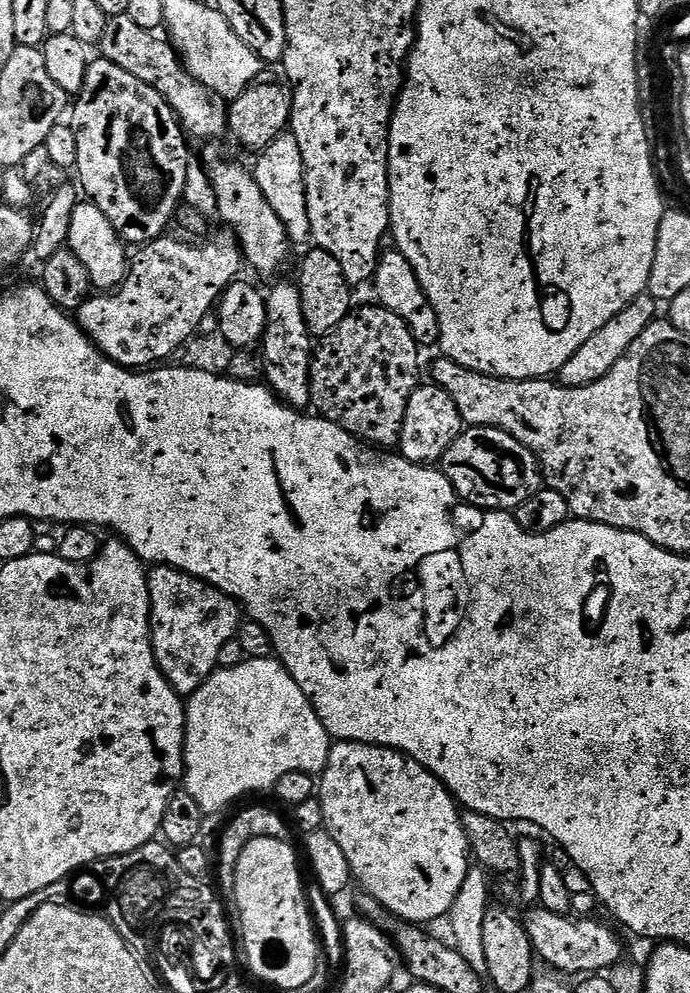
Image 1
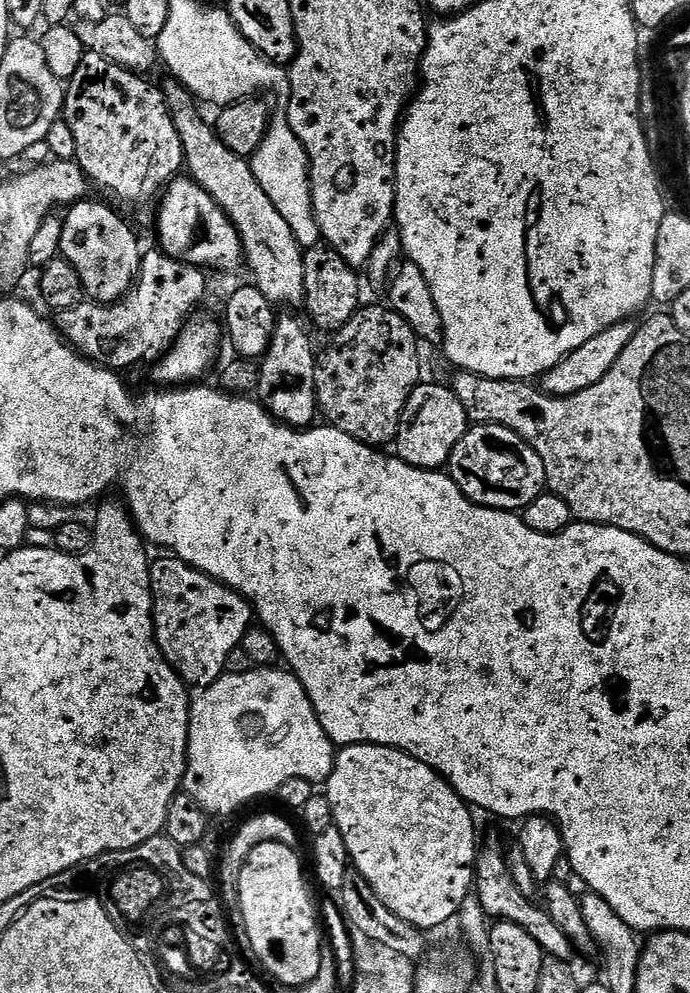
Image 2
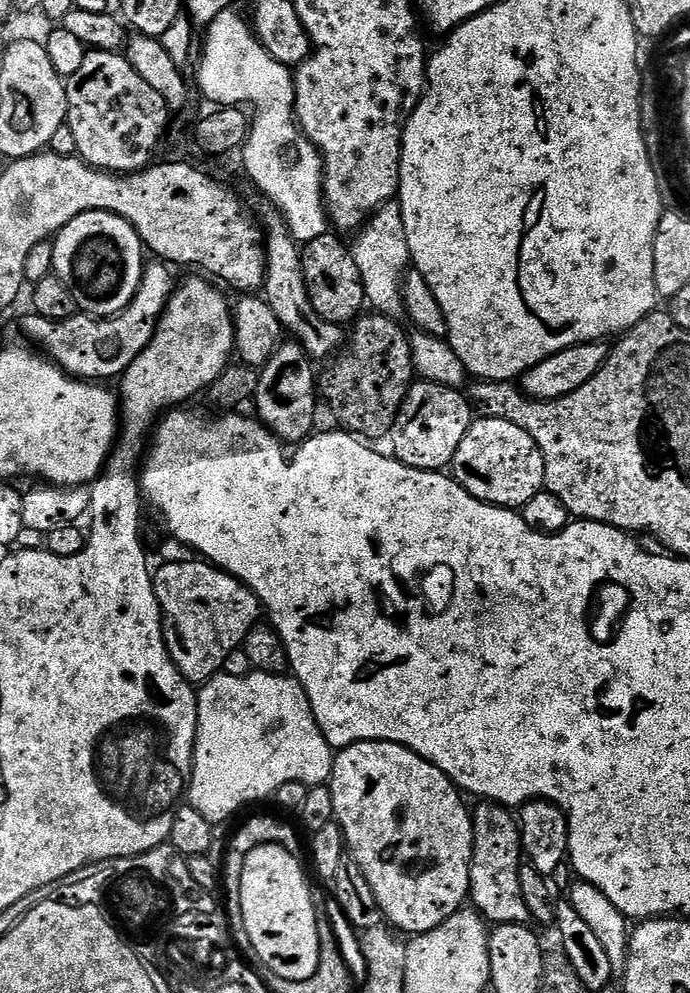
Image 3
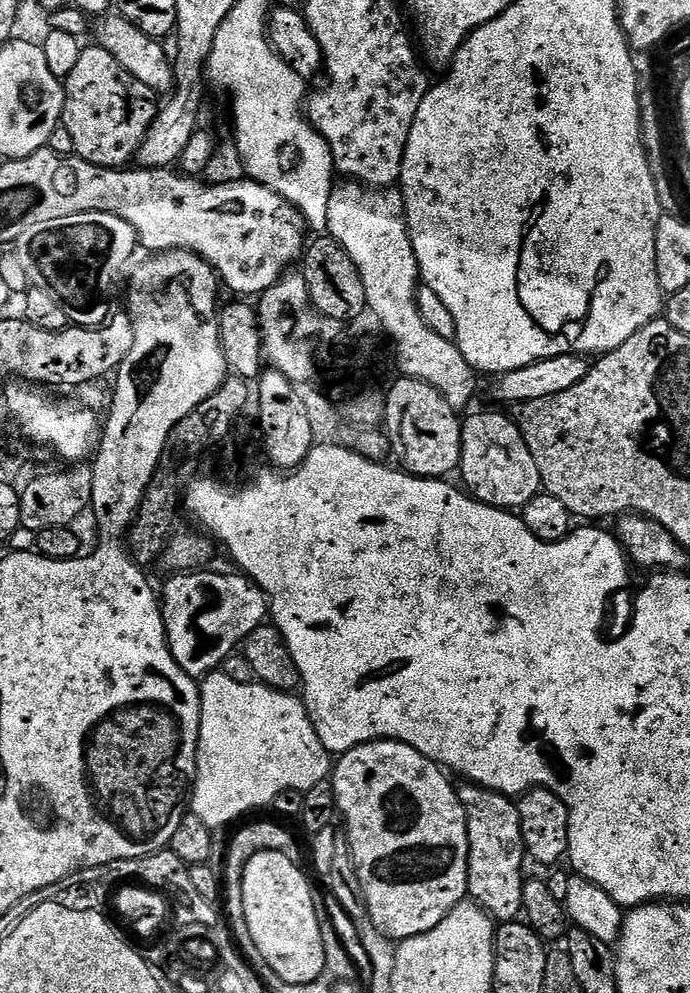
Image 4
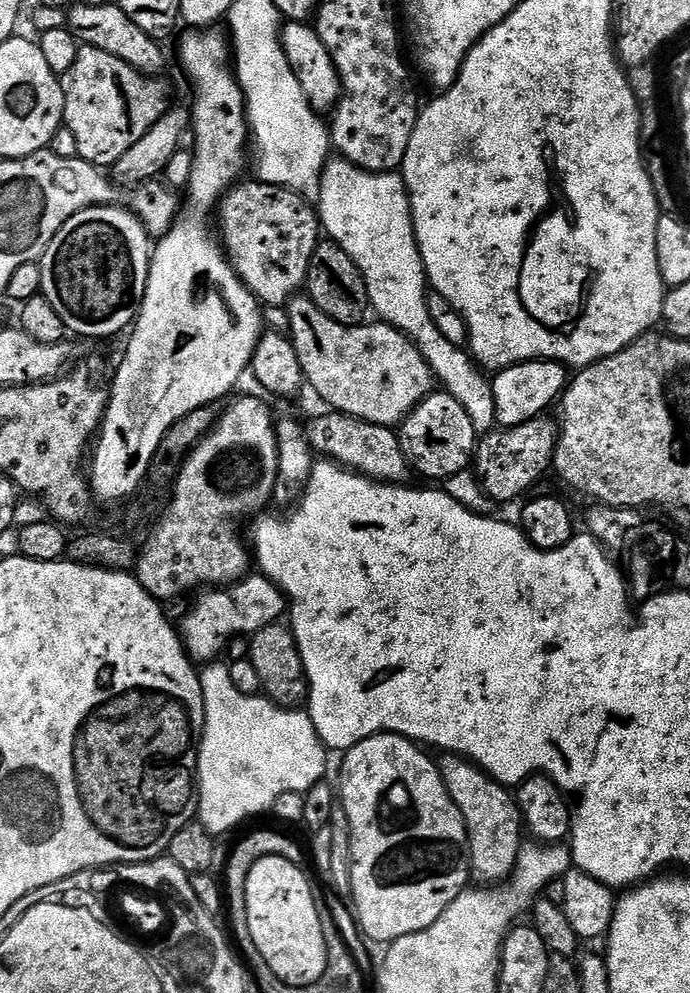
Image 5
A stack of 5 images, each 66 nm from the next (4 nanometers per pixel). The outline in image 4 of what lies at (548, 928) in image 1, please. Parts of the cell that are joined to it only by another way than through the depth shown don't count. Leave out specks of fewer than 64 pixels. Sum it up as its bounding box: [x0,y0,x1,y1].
[459,782,524,922]

